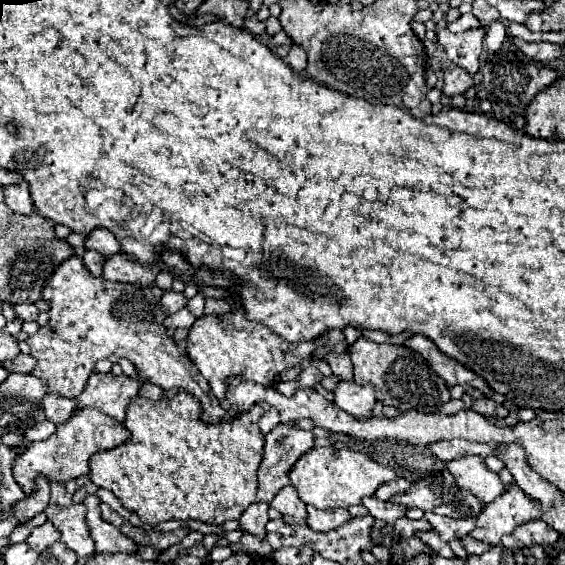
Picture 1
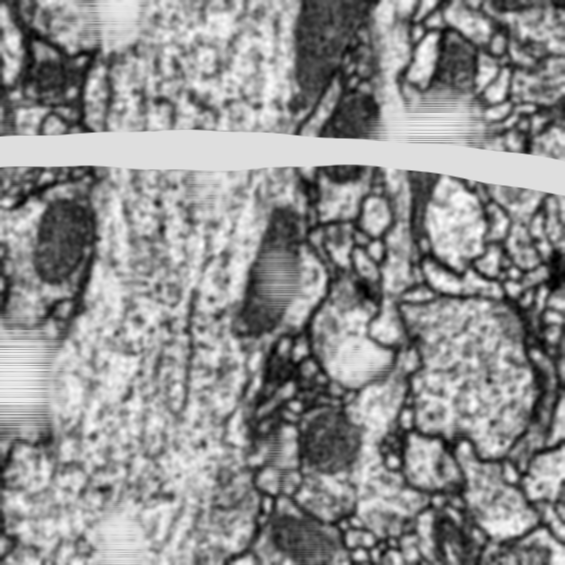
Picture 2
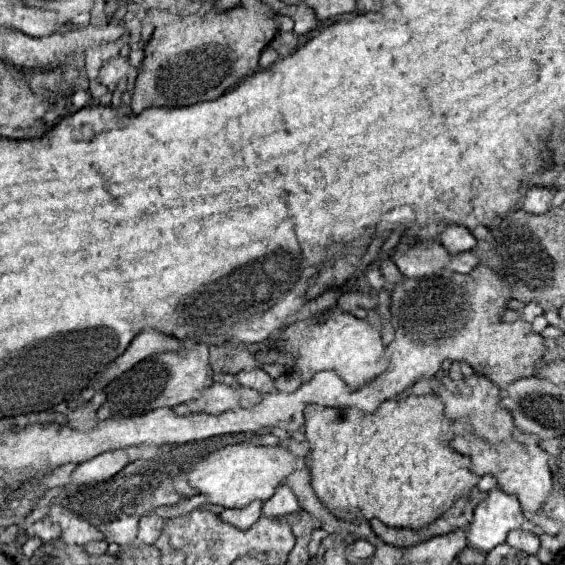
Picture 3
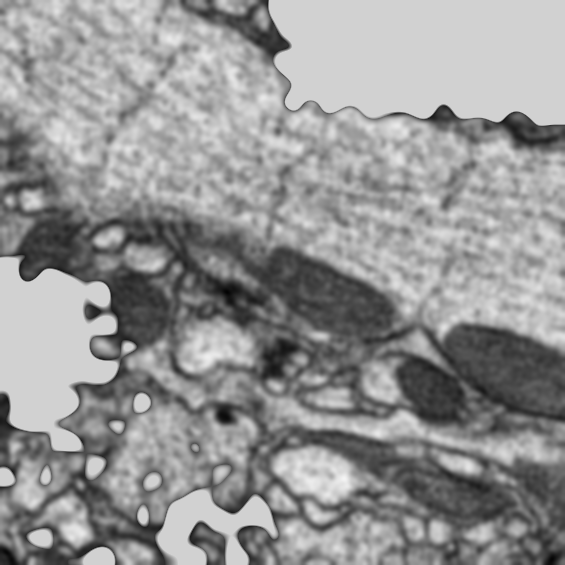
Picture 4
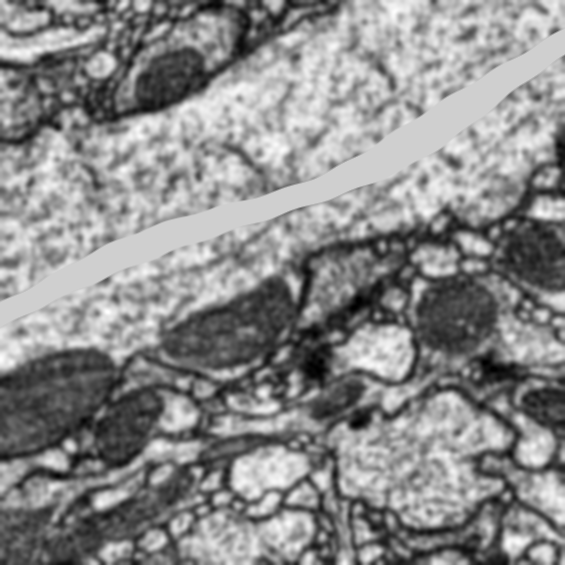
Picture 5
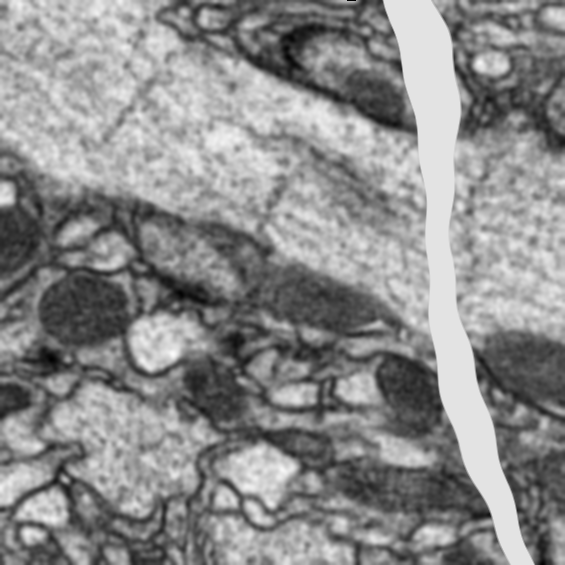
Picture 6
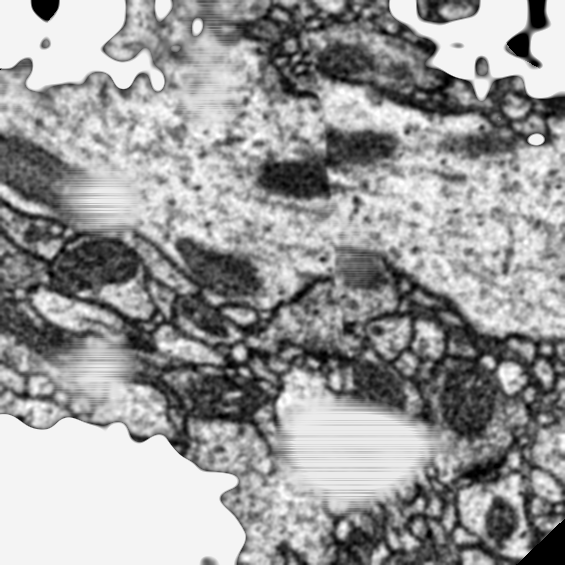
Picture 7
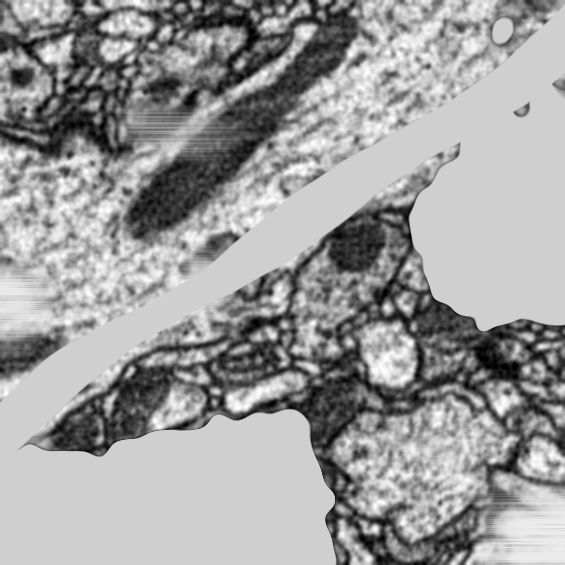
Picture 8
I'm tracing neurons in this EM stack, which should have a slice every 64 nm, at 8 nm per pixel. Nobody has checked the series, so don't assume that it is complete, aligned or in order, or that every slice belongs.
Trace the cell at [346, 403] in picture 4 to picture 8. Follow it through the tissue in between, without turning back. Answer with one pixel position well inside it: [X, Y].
[240, 401]

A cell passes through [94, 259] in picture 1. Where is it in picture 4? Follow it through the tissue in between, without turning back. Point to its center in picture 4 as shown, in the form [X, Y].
[108, 263]

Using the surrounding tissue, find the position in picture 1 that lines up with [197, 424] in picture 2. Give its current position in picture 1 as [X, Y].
[179, 183]

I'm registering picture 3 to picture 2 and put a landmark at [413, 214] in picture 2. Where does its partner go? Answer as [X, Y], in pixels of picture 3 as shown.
[218, 437]

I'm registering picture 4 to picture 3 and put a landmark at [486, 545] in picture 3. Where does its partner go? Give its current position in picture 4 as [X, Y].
[78, 545]

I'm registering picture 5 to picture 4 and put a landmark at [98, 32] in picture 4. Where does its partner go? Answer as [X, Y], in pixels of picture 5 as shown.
[447, 29]

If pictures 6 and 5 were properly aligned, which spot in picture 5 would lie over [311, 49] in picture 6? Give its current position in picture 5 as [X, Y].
[224, 29]

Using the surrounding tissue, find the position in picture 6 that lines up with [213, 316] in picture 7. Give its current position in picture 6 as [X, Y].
[296, 342]

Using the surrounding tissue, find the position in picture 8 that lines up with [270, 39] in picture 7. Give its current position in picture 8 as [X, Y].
[76, 102]

